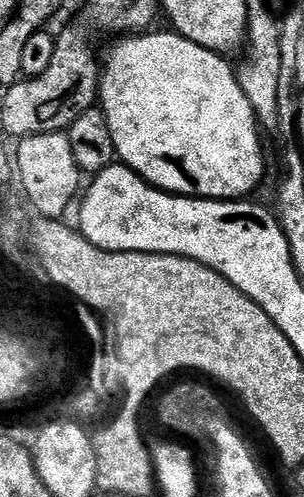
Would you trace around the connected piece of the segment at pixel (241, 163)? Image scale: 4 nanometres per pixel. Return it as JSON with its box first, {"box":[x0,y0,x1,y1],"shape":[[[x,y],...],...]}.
{"box":[99,32,265,200],"shape":[[[142,32],[132,36],[121,36],[117,43],[109,50],[109,55],[104,55],[103,65],[99,70],[99,109],[105,114],[107,128],[111,128],[111,140],[117,149],[117,158],[129,169],[135,171],[140,178],[145,179],[151,186],[164,190],[166,194],[176,194],[187,198],[212,198],[214,200],[241,200],[261,182],[265,174],[265,158],[261,155],[261,138],[257,117],[247,100],[243,96],[243,88],[239,88],[237,76],[232,65],[228,66],[226,59],[215,51],[200,47],[185,39],[176,32],[169,34],[153,34]]]}

